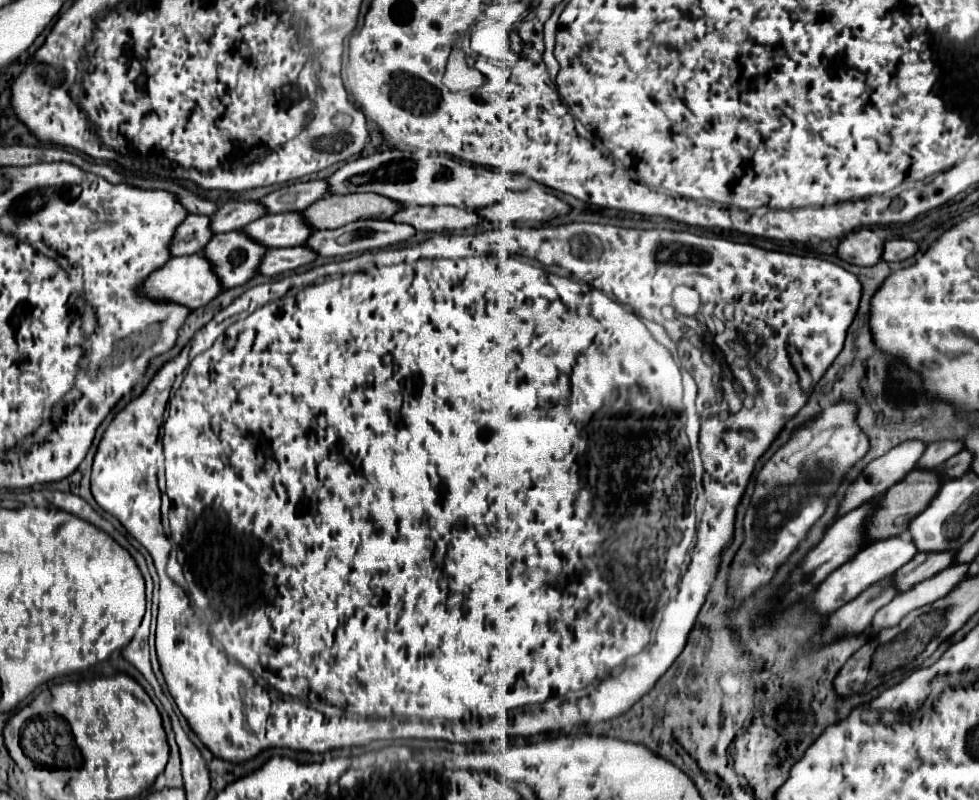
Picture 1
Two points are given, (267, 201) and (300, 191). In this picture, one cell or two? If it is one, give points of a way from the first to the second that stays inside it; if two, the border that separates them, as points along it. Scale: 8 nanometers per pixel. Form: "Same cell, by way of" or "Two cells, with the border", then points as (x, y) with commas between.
Same cell, by way of (285, 204)

